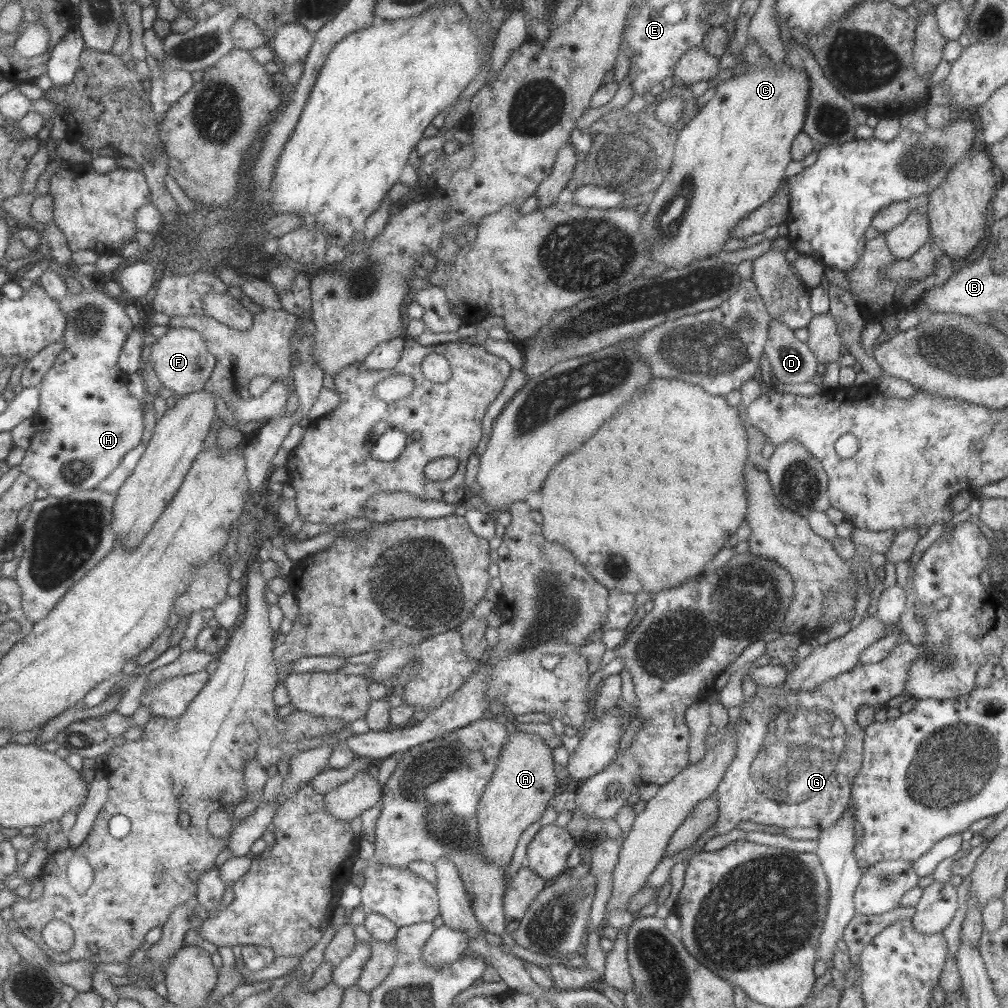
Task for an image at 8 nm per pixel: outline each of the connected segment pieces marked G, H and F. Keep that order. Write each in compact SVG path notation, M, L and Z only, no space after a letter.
M901 631L900 633L902 636L898 638L898 642L896 642L892 652L885 658L882 658L879 662L875 662L874 664L861 664L861 666L856 665L848 672L839 674L838 676L835 676L835 678L821 681L815 688L809 690L799 689L798 691L793 692L790 688L785 690L781 685L757 685L755 687L755 694L749 698L749 702L746 702L746 705L742 704L740 708L740 721L734 732L734 757L729 761L727 768L725 768L724 775L721 777L721 780L719 780L719 784L713 792L718 804L717 822L715 823L715 827L709 828L699 834L699 838L696 840L699 851L702 851L702 846L711 837L725 834L732 828L736 828L737 822L740 820L749 820L749 822L756 822L757 824L764 824L771 827L789 828L794 826L803 828L807 826L818 828L819 831L822 831L825 827L831 826L841 816L841 813L850 802L851 783L862 765L864 728L861 728L861 726L857 724L856 710L861 705L871 705L880 708L880 706L883 703L886 703L889 698L903 694L905 690L905 676L907 671L909 671L909 667L911 667L911 662L914 661L914 658L919 658L923 651L921 646L909 643L905 634Z
M50 267L45 268L37 283L65 313L66 325L61 340L65 342L65 348L55 357L39 384L38 408L33 421L35 432L18 466L20 473L33 478L47 495L63 498L76 490L95 489L121 463L123 456L142 442L142 404L127 391L126 374L117 366L119 351L134 324L125 315L121 300L117 301L97 288L71 294L64 278Z
M169 327L151 345L147 354L161 385L178 395L187 395L204 389L205 381L216 363L216 358L207 350L202 336L191 327Z

